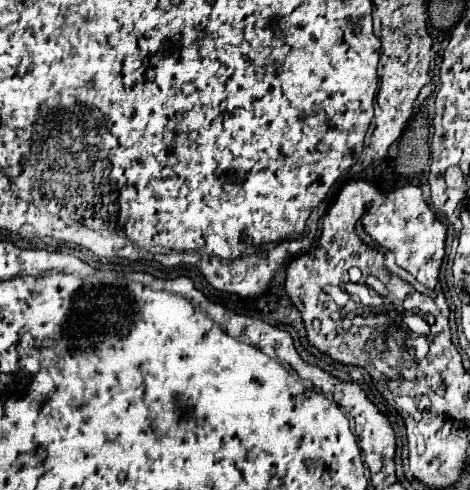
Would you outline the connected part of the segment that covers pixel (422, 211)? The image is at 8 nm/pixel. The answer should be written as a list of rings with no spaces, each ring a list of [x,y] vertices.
[[[406,185],[394,193],[380,193],[373,198],[362,217],[366,233],[370,233],[376,243],[396,255],[396,263],[412,273],[422,285],[440,293],[438,271],[444,259],[446,227],[436,219],[434,211],[426,205],[422,189]]]

